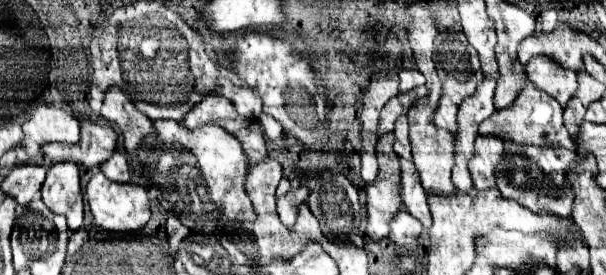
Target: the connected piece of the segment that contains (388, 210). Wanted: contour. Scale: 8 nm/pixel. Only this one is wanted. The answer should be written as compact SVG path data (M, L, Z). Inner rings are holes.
M393 132L383 134L377 144L379 180L365 188L367 194L367 236L381 240L389 234L389 224L395 214L403 208L401 200L401 164L393 152Z

